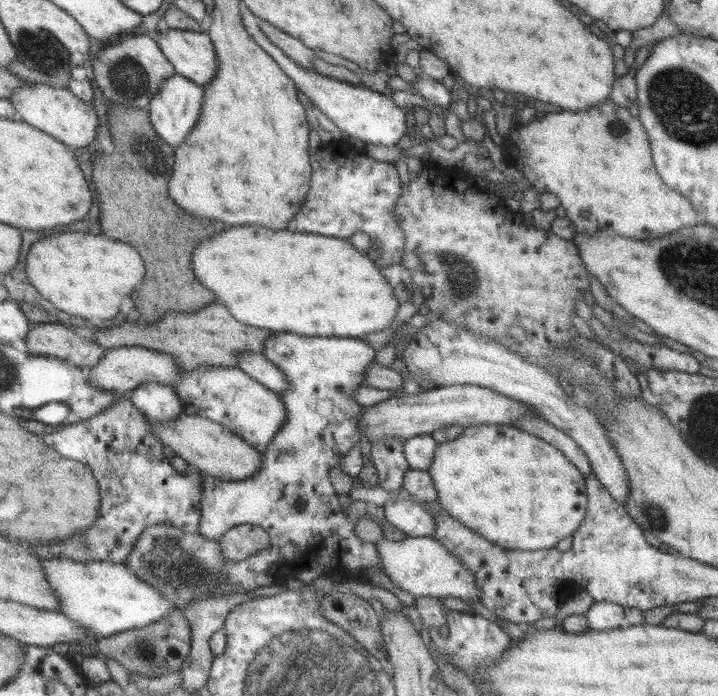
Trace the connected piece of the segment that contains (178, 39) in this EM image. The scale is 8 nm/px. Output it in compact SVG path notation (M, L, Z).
M168 28L160 32L157 39L177 73L201 86L208 85L215 78L219 68L218 56L207 31Z

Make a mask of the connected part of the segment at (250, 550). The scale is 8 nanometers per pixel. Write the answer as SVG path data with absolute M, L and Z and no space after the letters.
M241 525L231 529L219 542L226 558L237 562L251 558L258 550L269 548L271 535L263 527Z

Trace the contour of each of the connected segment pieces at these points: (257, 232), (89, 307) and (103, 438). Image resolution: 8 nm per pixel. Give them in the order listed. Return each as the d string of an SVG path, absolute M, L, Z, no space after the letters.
M259 223L229 227L227 230L221 231L221 234L215 236L213 240L205 240L205 242L201 242L201 244L197 246L197 250L193 252L192 265L197 278L203 282L209 290L213 290L213 292L219 296L219 300L227 306L227 309L231 311L231 315L233 315L235 319L238 319L239 322L245 322L245 324L256 326L260 329L271 330L275 333L363 339L365 334L369 334L369 332L387 329L400 306L398 298L395 298L394 291L391 290L390 283L387 282L378 271L378 267L374 263L371 253L363 255L350 241L327 237L321 234L292 232L292 230L288 228L285 230L275 230L266 226L261 226Z
M58 231L55 236L47 236L31 244L26 254L27 276L33 286L50 300L62 312L67 312L85 321L101 325L105 320L111 320L121 312L123 298L133 292L133 289L143 282L146 266L141 253L131 244L111 240L103 234L87 234L81 231Z
M126 395L119 397L102 413L91 418L70 425L64 424L42 433L47 444L55 446L55 450L59 450L65 458L86 462L91 467L96 481L99 483L102 499L96 516L97 520L90 526L90 529L72 534L63 540L63 544L55 542L55 544L45 544L45 546L33 546L33 552L38 554L39 558L72 558L77 562L111 561L123 563L127 555L133 550L139 536L149 526L170 522L171 525L187 532L196 533L200 529L204 472L191 466L185 473L175 470L171 460L165 454L165 445L154 435L150 424L151 420L139 410L138 406L134 405L130 395Z

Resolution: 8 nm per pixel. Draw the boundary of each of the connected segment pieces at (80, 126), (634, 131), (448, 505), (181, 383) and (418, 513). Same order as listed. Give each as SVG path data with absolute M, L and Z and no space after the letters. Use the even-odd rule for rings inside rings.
M28 82L21 85L9 99L15 105L20 118L58 138L71 149L83 148L91 144L97 136L99 116L93 109L93 105L73 94L68 86L62 88L39 82Z
M609 98L577 112L551 112L543 118L533 118L527 124L520 123L514 116L504 137L503 149L499 148L502 161L521 173L537 192L555 194L560 206L565 209L565 217L556 216L551 228L548 228L558 238L572 240L576 233L608 232L610 235L645 240L701 222L695 209L691 210L691 203L667 187L655 174L649 142L639 121L629 115L628 109L617 106Z
M490 424L466 426L457 438L452 438L447 442L437 444L435 453L433 453L431 464L426 470L431 475L433 488L437 493L436 502L438 502L443 510L452 516L457 522L466 526L469 530L476 532L479 536L485 538L489 542L496 544L504 549L511 550L541 550L554 547L557 542L569 535L578 528L581 519L584 517L587 499L586 499L586 484L584 475L581 471L569 462L559 450L556 450L551 444L547 444L544 440L533 436L527 432L523 432L511 425Z
M200 366L183 371L174 389L182 399L185 413L201 415L226 426L263 454L288 415L280 393L267 388L239 367Z
M396 498L386 502L382 509L386 521L405 535L431 537L434 533L434 519L419 502Z

